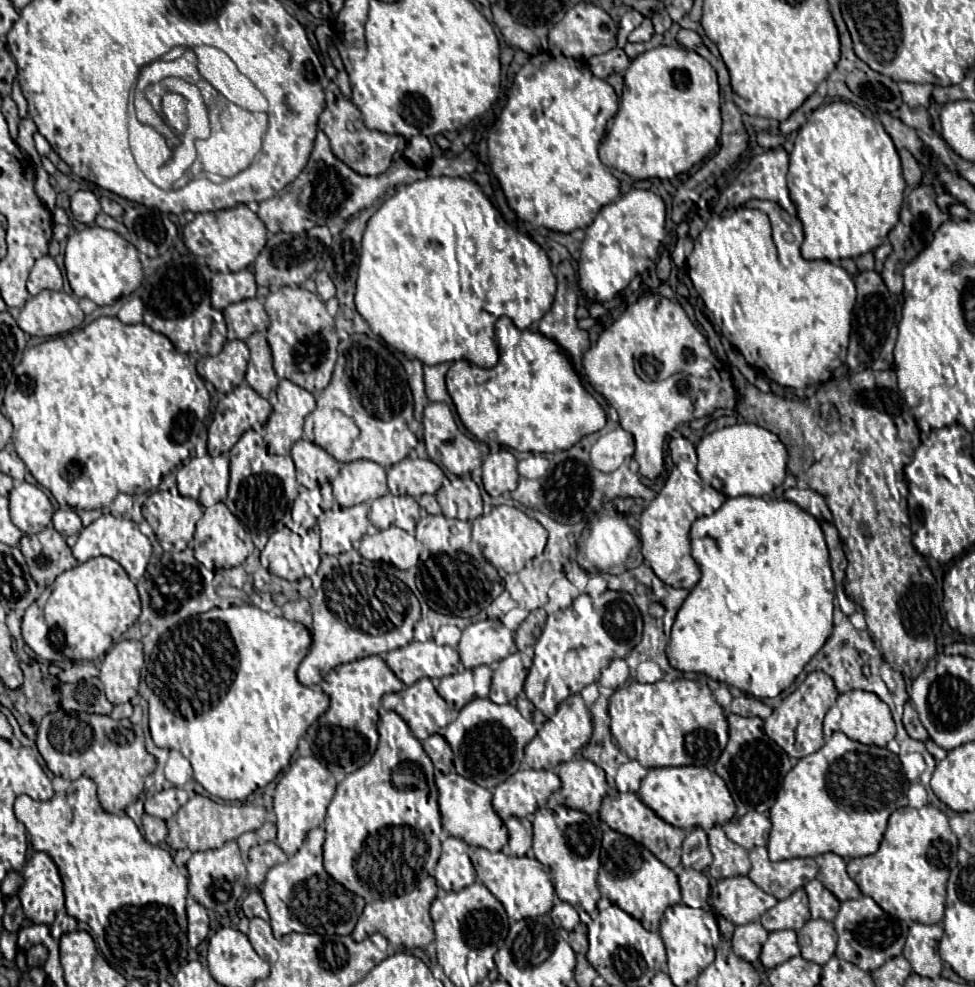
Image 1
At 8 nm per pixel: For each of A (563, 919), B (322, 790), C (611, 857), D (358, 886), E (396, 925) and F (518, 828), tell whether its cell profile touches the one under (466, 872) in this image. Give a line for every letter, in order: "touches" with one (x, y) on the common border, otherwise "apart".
A: apart
B: apart
C: apart
D: touches (435, 866)
E: touches (436, 882)
F: apart

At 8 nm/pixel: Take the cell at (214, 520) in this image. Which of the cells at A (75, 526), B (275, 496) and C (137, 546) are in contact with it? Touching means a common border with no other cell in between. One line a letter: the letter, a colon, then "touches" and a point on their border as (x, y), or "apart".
A: apart
B: touches (237, 519)
C: apart

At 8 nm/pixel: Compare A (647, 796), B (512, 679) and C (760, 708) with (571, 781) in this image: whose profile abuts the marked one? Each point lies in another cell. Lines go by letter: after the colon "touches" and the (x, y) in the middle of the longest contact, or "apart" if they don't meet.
A: apart
B: apart
C: apart

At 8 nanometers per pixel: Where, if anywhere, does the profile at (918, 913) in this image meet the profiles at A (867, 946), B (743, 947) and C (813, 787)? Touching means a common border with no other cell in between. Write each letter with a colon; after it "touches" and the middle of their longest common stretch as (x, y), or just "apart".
A: touches (884, 910)
B: apart
C: touches (880, 841)

